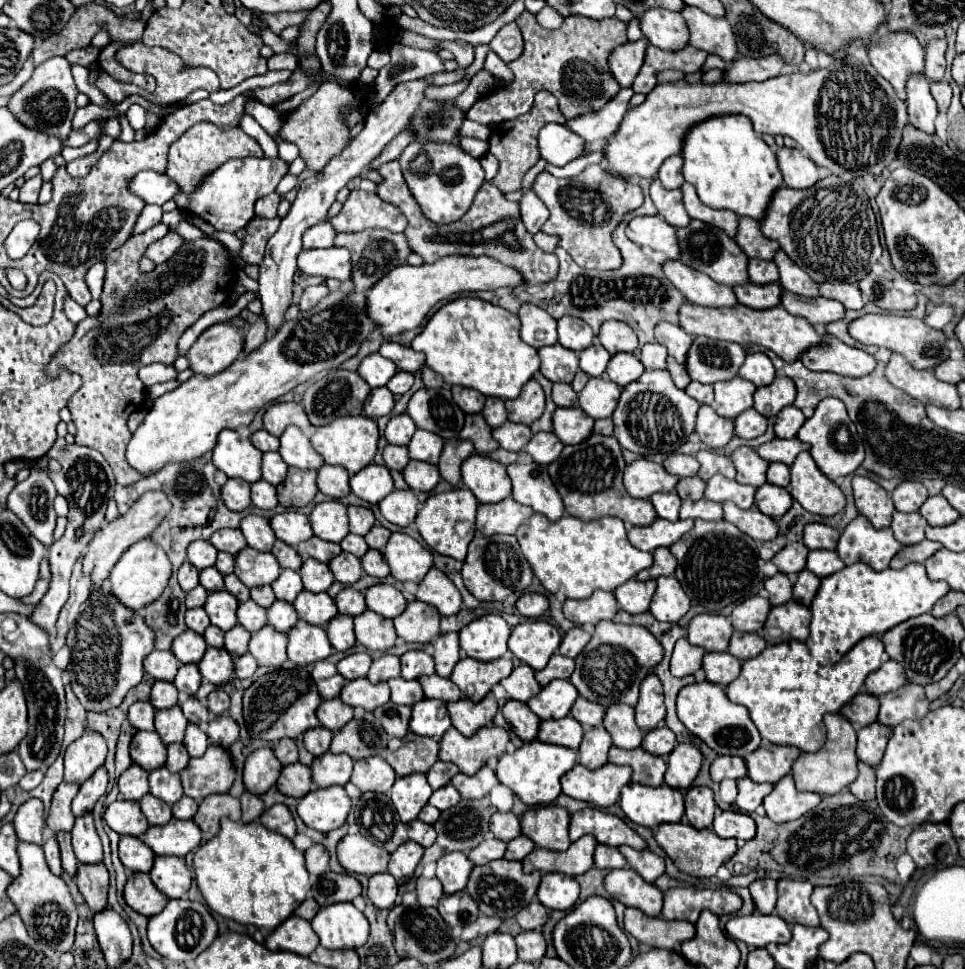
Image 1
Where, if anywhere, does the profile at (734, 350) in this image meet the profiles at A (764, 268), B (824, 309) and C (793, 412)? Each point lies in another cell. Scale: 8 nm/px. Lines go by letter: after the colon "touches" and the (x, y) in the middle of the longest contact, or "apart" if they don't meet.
A: apart
B: apart
C: apart

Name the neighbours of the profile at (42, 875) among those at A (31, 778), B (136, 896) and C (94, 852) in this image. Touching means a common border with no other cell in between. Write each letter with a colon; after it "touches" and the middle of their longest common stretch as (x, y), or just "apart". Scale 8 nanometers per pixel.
A: apart
B: apart
C: apart

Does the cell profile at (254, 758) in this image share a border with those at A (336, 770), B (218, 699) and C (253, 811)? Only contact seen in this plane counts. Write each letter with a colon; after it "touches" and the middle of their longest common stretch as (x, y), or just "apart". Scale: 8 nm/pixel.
A: apart
B: apart
C: touches (252, 792)

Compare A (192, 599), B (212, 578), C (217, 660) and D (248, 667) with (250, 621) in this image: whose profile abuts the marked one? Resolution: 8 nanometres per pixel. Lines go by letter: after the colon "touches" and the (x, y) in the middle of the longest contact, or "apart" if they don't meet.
A: apart
B: apart
C: apart
D: apart

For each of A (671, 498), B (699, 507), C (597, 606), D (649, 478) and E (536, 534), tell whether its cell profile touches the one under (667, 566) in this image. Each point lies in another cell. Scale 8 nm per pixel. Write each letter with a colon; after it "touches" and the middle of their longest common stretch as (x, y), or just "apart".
A: apart
B: apart
C: apart
D: apart
E: touches (646, 568)

